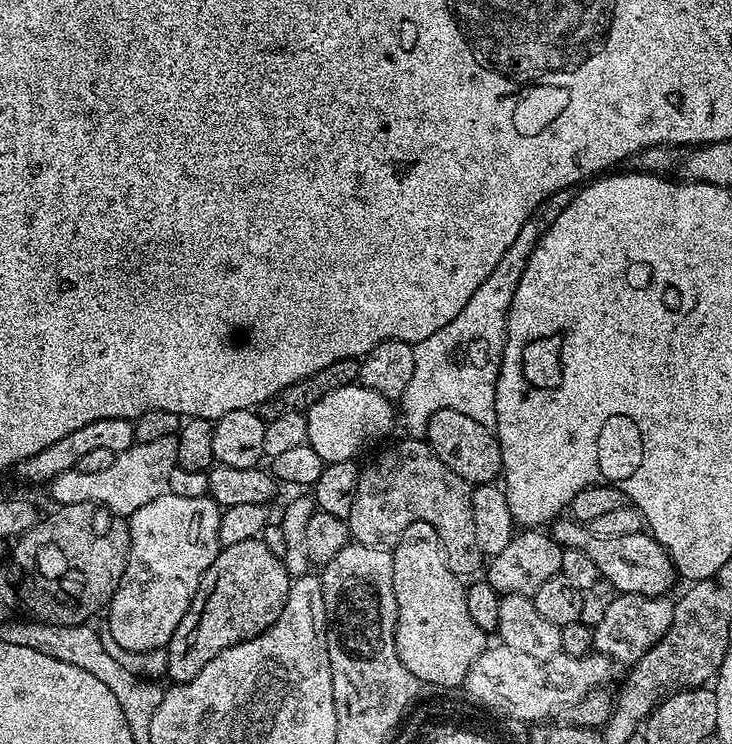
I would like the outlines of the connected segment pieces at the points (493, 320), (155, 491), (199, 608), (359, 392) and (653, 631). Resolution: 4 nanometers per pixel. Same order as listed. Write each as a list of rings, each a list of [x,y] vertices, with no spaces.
[[[571,191],[555,192],[550,199],[544,200],[542,206],[538,206],[538,210],[534,210],[534,214],[526,222],[526,226],[522,226],[522,230],[518,230],[518,238],[514,238],[514,242],[510,242],[510,250],[506,250],[506,254],[502,254],[502,262],[498,262],[498,266],[494,266],[490,278],[486,278],[486,282],[482,282],[482,286],[478,286],[478,290],[474,290],[474,298],[470,298],[470,302],[466,302],[462,314],[458,314],[458,318],[454,318],[454,322],[446,322],[446,326],[442,326],[442,330],[438,330],[438,334],[430,334],[430,338],[421,340],[419,344],[415,345],[414,378],[410,378],[410,386],[406,386],[404,395],[398,401],[398,412],[402,417],[402,424],[404,420],[405,430],[408,431],[405,433],[416,438],[423,437],[428,431],[430,418],[438,410],[458,410],[458,414],[466,414],[466,418],[474,418],[474,422],[482,422],[482,426],[495,429],[496,383],[500,373],[500,360],[504,357],[504,338],[508,335],[508,311],[512,305],[514,290],[522,278],[522,270],[526,266],[534,246],[544,237],[544,231],[556,221],[558,214],[562,214],[562,210],[572,201],[572,197]]]
[[[175,436],[162,438],[155,442],[135,443],[130,450],[116,453],[114,463],[99,474],[82,474],[75,470],[58,474],[50,481],[52,496],[57,505],[62,504],[100,504],[109,508],[116,516],[132,516],[146,502],[154,502],[163,492],[168,491],[170,470],[178,467],[178,442]]]
[[[263,539],[247,540],[238,542],[235,546],[221,548],[214,558],[210,570],[206,570],[182,622],[178,622],[175,642],[169,644],[166,649],[168,654],[167,679],[170,678],[169,681],[172,684],[190,682],[190,678],[194,678],[198,674],[198,670],[202,670],[202,666],[206,666],[206,662],[210,662],[215,656],[222,654],[222,650],[240,644],[244,640],[260,636],[282,614],[282,610],[286,606],[288,591],[292,588],[292,581],[293,577],[289,576],[288,567],[284,565],[283,559],[270,554]]]
[[[359,383],[342,386],[342,390],[330,390],[326,398],[318,398],[306,413],[308,417],[307,444],[322,458],[325,464],[356,460],[359,452],[371,444],[384,440],[392,432],[392,423],[397,423],[398,412],[393,401],[382,394],[361,386]]]
[[[617,595],[610,610],[594,629],[594,648],[617,665],[633,666],[647,653],[670,628],[673,601],[668,596]]]

